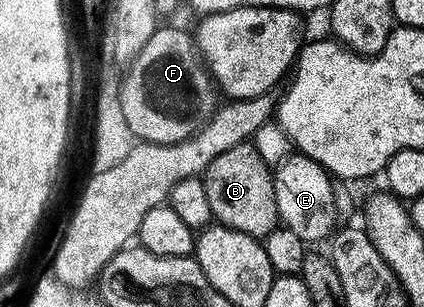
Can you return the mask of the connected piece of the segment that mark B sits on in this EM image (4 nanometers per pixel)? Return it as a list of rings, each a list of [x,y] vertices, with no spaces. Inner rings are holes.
[[[252,141],[241,142],[222,152],[203,173],[207,204],[211,204],[214,223],[263,240],[279,225],[275,204],[275,184],[270,163],[259,156]]]

